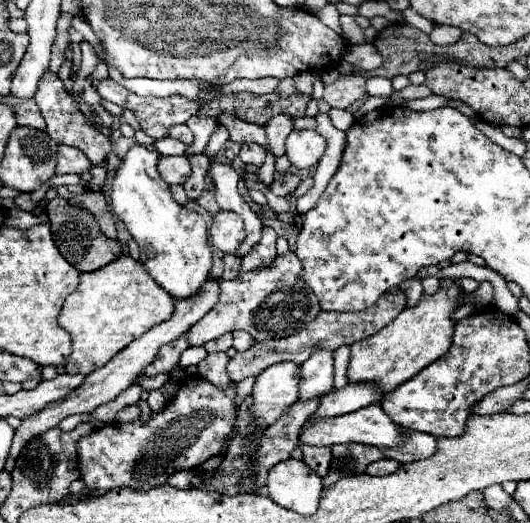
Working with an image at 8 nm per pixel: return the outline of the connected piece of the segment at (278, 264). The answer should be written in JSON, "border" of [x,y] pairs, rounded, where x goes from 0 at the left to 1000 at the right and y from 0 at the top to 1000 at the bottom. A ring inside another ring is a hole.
{"border":[[[543,480],[540,488],[525,488],[509,507],[475,514],[438,537],[408,530],[415,545],[415,576],[370,621],[362,621],[362,629],[355,629],[355,656],[385,660],[445,629],[472,637],[483,652],[562,637],[566,629],[574,629],[574,621],[592,614],[604,595],[596,564],[589,560],[589,553],[581,553],[566,518],[570,507],[562,491]]]}

